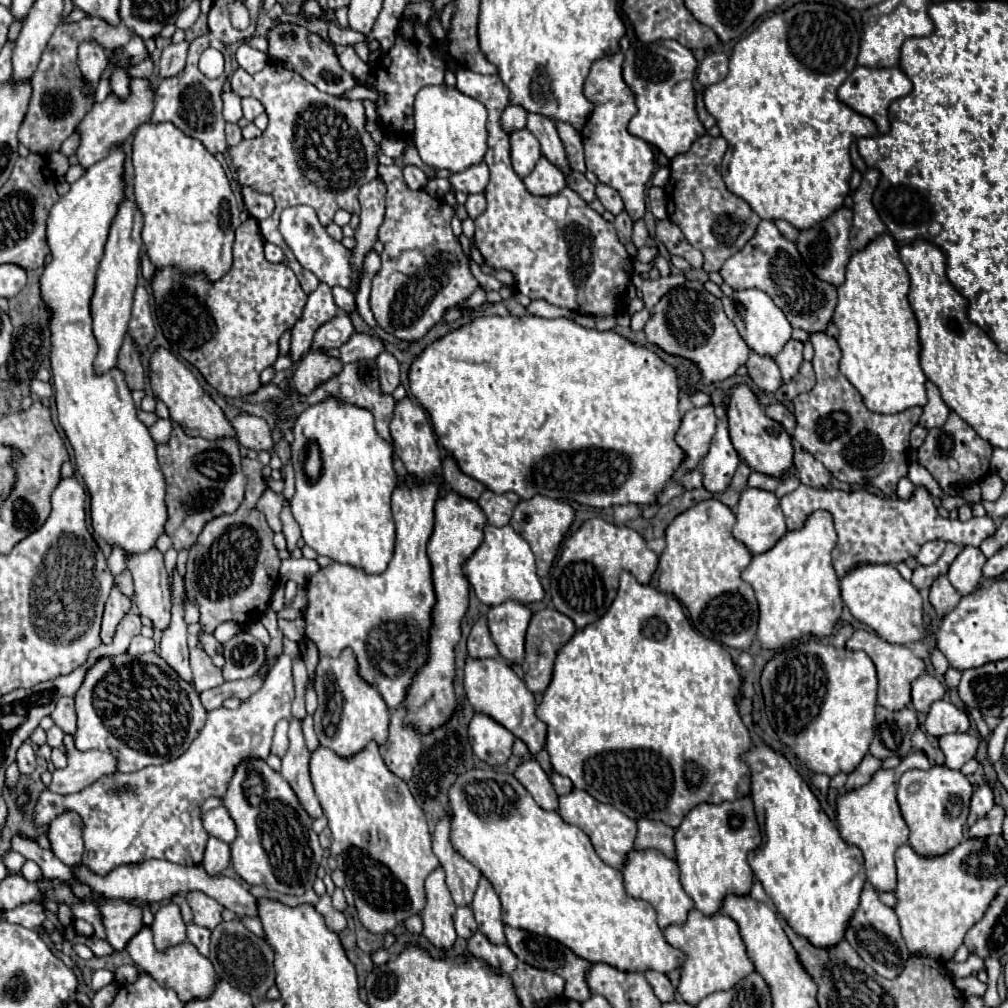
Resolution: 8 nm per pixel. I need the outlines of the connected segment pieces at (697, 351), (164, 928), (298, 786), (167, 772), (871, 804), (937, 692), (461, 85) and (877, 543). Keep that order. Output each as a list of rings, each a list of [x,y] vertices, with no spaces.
[[[685,281],[663,295],[651,311],[645,333],[647,339],[659,345],[663,351],[697,363],[705,383],[717,383],[735,375],[735,371],[747,363],[751,353],[739,331],[735,331],[735,323],[727,319],[721,299],[711,295],[699,281]]]
[[[169,901],[155,913],[155,921],[151,925],[155,935],[155,947],[167,949],[187,941],[187,925],[183,923],[179,905]]]
[[[293,717],[289,721],[289,749],[281,759],[281,775],[293,787],[293,791],[297,793],[307,813],[315,819],[323,815],[323,809],[313,791],[313,783],[309,775],[309,757],[311,757],[311,751],[305,745],[301,721]]]
[[[281,655],[267,673],[261,689],[243,701],[235,711],[213,709],[205,727],[191,747],[177,759],[163,765],[145,767],[135,773],[113,773],[73,795],[55,795],[43,791],[35,805],[35,821],[43,829],[63,807],[77,811],[85,823],[83,865],[105,875],[121,863],[139,863],[147,859],[167,859],[177,865],[199,865],[209,839],[201,825],[201,805],[207,797],[223,797],[235,765],[247,755],[267,759],[271,751],[273,729],[279,719],[291,717],[293,659]]]
[[[923,751],[909,753],[901,759],[901,763],[895,769],[879,769],[867,785],[861,785],[857,789],[845,791],[837,797],[837,823],[841,837],[857,845],[863,851],[865,857],[865,869],[867,869],[867,881],[877,891],[893,891],[895,889],[895,849],[903,843],[907,843],[907,823],[901,817],[899,803],[895,797],[895,783],[897,779],[909,771],[909,769],[929,769],[931,763],[927,761]]]
[[[923,673],[921,677],[917,677],[911,683],[911,697],[913,697],[913,707],[921,713],[927,713],[931,703],[937,699],[943,699],[945,695],[945,687],[941,685],[941,681],[937,677],[931,677],[927,673]]]
[[[459,69],[457,89],[481,101],[489,111],[489,149],[485,163],[489,165],[491,181],[485,189],[487,209],[475,219],[475,241],[485,263],[493,269],[515,273],[517,293],[533,301],[545,299],[551,305],[567,307],[583,315],[615,315],[621,309],[621,295],[633,271],[633,261],[615,225],[605,221],[569,187],[559,191],[569,203],[565,217],[551,219],[545,213],[549,199],[531,195],[511,167],[511,139],[501,125],[501,113],[509,105],[505,83],[497,75],[477,75],[469,69]]]
[[[799,485],[793,493],[781,499],[781,509],[787,519],[787,529],[797,529],[805,521],[805,517],[817,509],[817,505],[833,513],[835,531],[839,535],[839,541],[833,549],[833,567],[839,579],[843,579],[843,575],[865,563],[897,565],[901,561],[907,561],[909,557],[915,557],[919,553],[919,547],[925,541],[940,539],[963,547],[965,545],[979,547],[983,539],[995,533],[995,523],[991,517],[971,517],[965,523],[961,523],[959,519],[939,517],[937,508],[933,505],[933,497],[923,485],[915,487],[911,499],[879,497],[877,493],[871,493],[867,489],[841,491],[841,489],[815,489]]]

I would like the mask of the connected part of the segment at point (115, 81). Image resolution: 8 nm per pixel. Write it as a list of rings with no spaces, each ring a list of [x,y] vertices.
[[[117,69],[111,77],[111,91],[117,93],[119,97],[127,97],[129,95],[129,75],[125,73],[125,69]]]

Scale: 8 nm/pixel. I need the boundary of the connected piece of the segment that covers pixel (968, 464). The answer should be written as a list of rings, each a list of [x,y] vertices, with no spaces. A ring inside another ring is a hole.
[[[949,413],[943,427],[929,429],[927,439],[919,447],[919,463],[939,481],[941,487],[951,483],[977,483],[989,473],[993,445],[981,439],[957,413]],[[951,463],[957,463],[955,467]]]

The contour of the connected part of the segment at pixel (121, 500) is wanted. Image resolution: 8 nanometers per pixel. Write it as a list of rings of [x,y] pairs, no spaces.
[[[113,149],[107,159],[89,167],[85,175],[71,185],[69,193],[53,205],[47,221],[47,243],[51,247],[51,261],[45,265],[45,271],[41,275],[41,299],[51,313],[51,371],[59,425],[63,427],[75,451],[77,471],[83,477],[85,487],[91,495],[91,525],[107,543],[117,545],[127,553],[143,553],[155,545],[167,521],[165,479],[155,455],[157,445],[151,439],[149,429],[137,417],[137,407],[131,397],[131,389],[123,379],[123,371],[119,371],[119,367],[113,367],[103,375],[95,375],[93,367],[99,343],[93,335],[91,297],[95,291],[95,275],[103,257],[109,225],[123,199],[123,159],[123,151]]]

